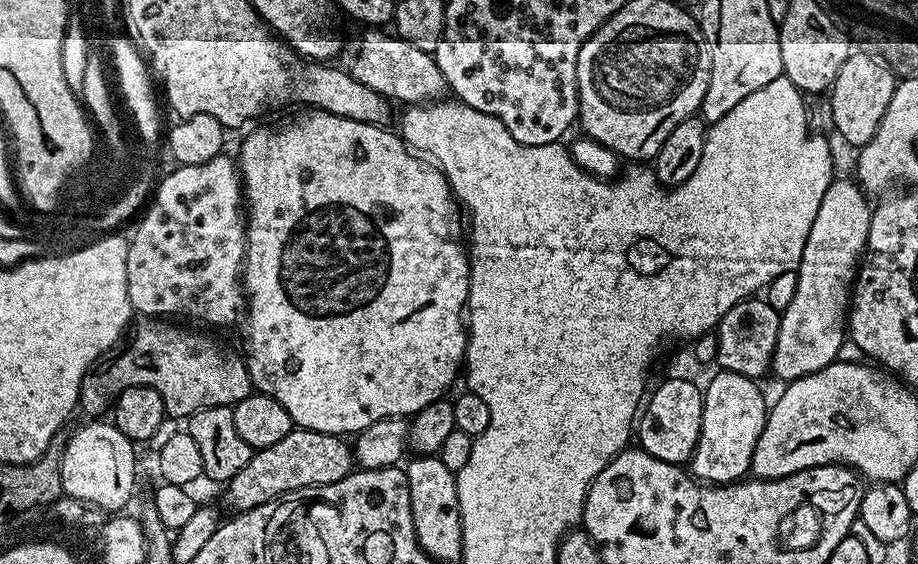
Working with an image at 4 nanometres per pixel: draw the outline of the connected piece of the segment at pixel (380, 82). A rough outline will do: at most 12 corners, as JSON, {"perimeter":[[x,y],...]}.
{"perimeter":[[384,30],[343,41],[342,67],[400,106],[449,91],[433,53]]}

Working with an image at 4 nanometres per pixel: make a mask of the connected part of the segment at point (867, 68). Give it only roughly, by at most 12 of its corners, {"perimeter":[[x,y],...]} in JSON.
{"perimeter":[[853,51],[830,89],[846,143],[874,138],[898,83]]}

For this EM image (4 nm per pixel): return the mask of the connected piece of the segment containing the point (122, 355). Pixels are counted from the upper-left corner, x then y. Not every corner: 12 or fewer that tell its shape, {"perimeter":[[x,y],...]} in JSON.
{"perimeter":[[155,316],[131,321],[82,378],[100,418],[130,386],[169,417],[226,408],[254,389],[216,340]]}

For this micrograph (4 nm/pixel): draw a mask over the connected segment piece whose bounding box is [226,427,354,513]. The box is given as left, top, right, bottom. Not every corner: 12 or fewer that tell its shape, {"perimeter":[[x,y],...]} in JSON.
{"perimeter":[[293,427],[227,481],[249,512],[354,471],[344,436]]}

